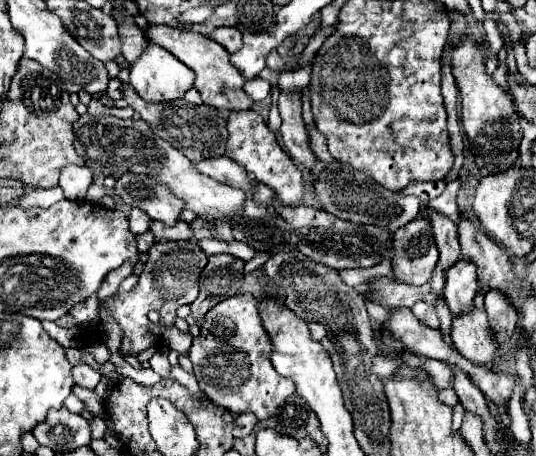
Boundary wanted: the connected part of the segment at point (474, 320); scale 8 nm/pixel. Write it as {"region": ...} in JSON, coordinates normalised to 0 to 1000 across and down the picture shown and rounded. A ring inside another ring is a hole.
{"region":[[[881,678],[858,695],[847,691],[840,735],[862,779],[881,787],[884,796],[918,805],[922,792],[937,783],[929,757],[922,757],[907,682]]]}

